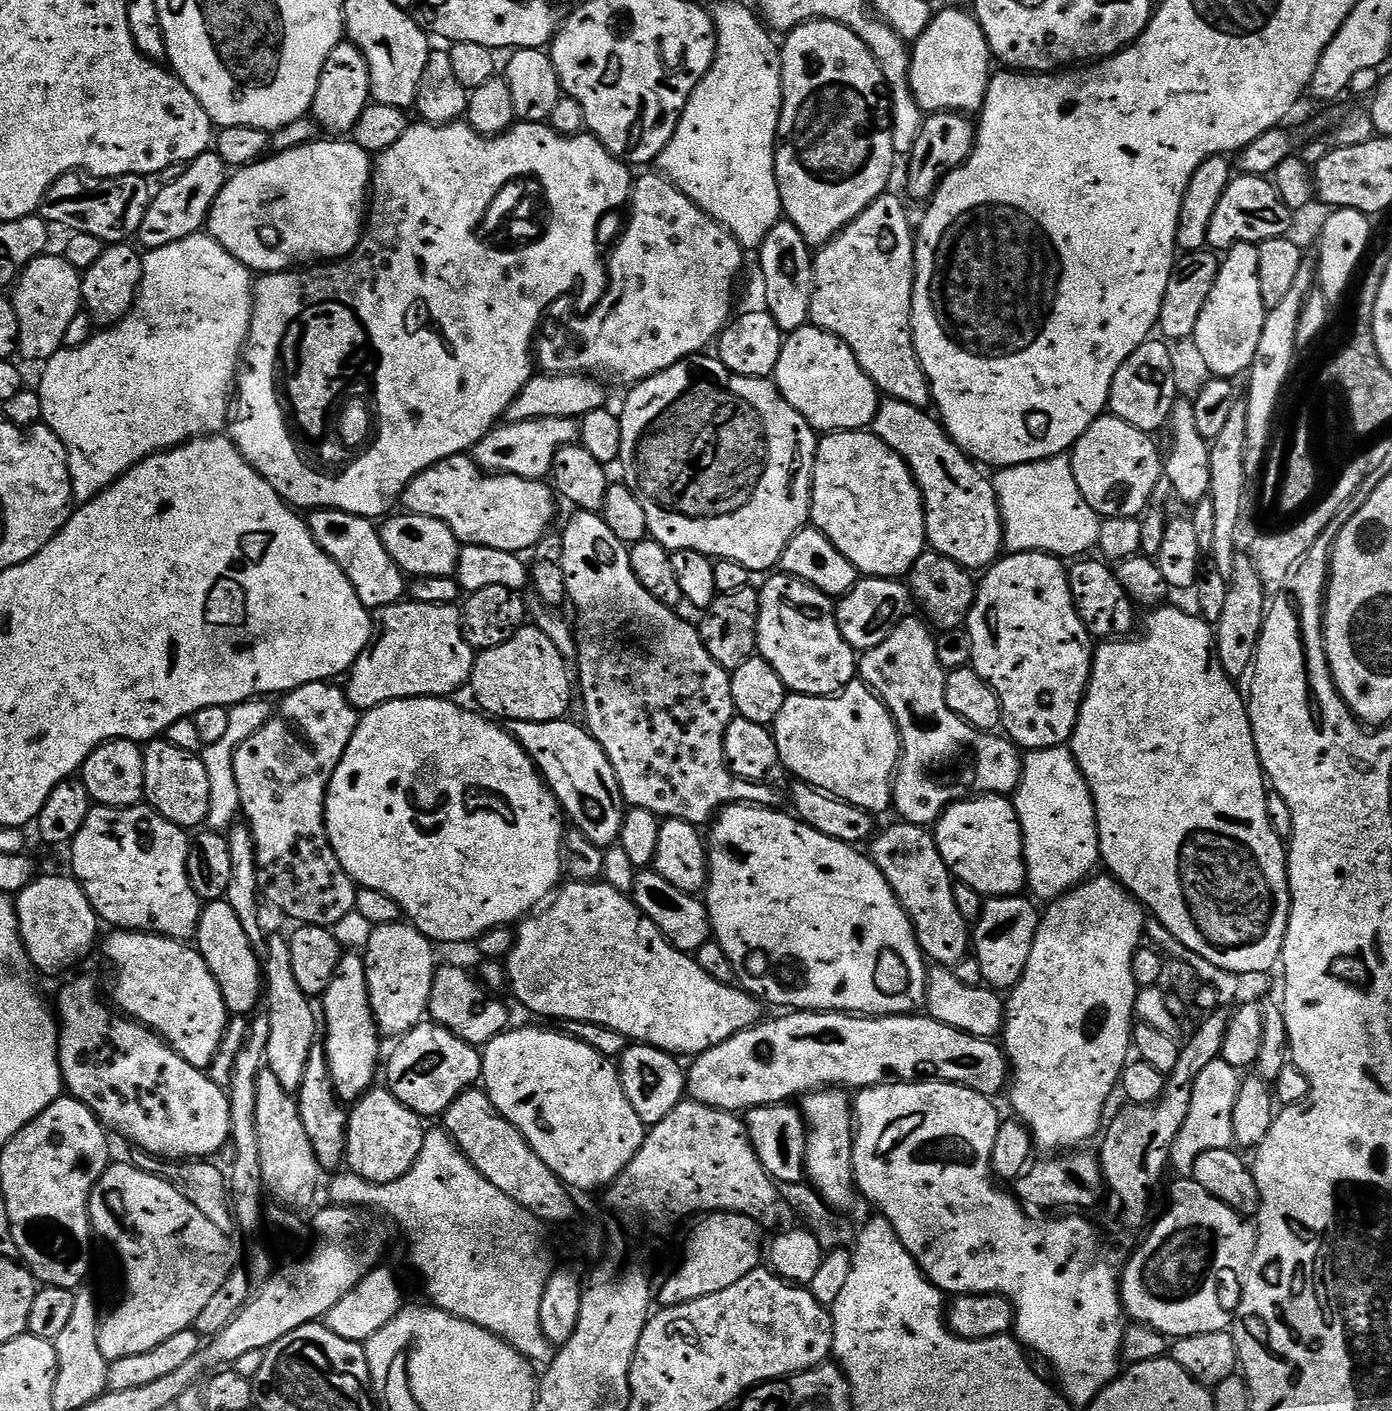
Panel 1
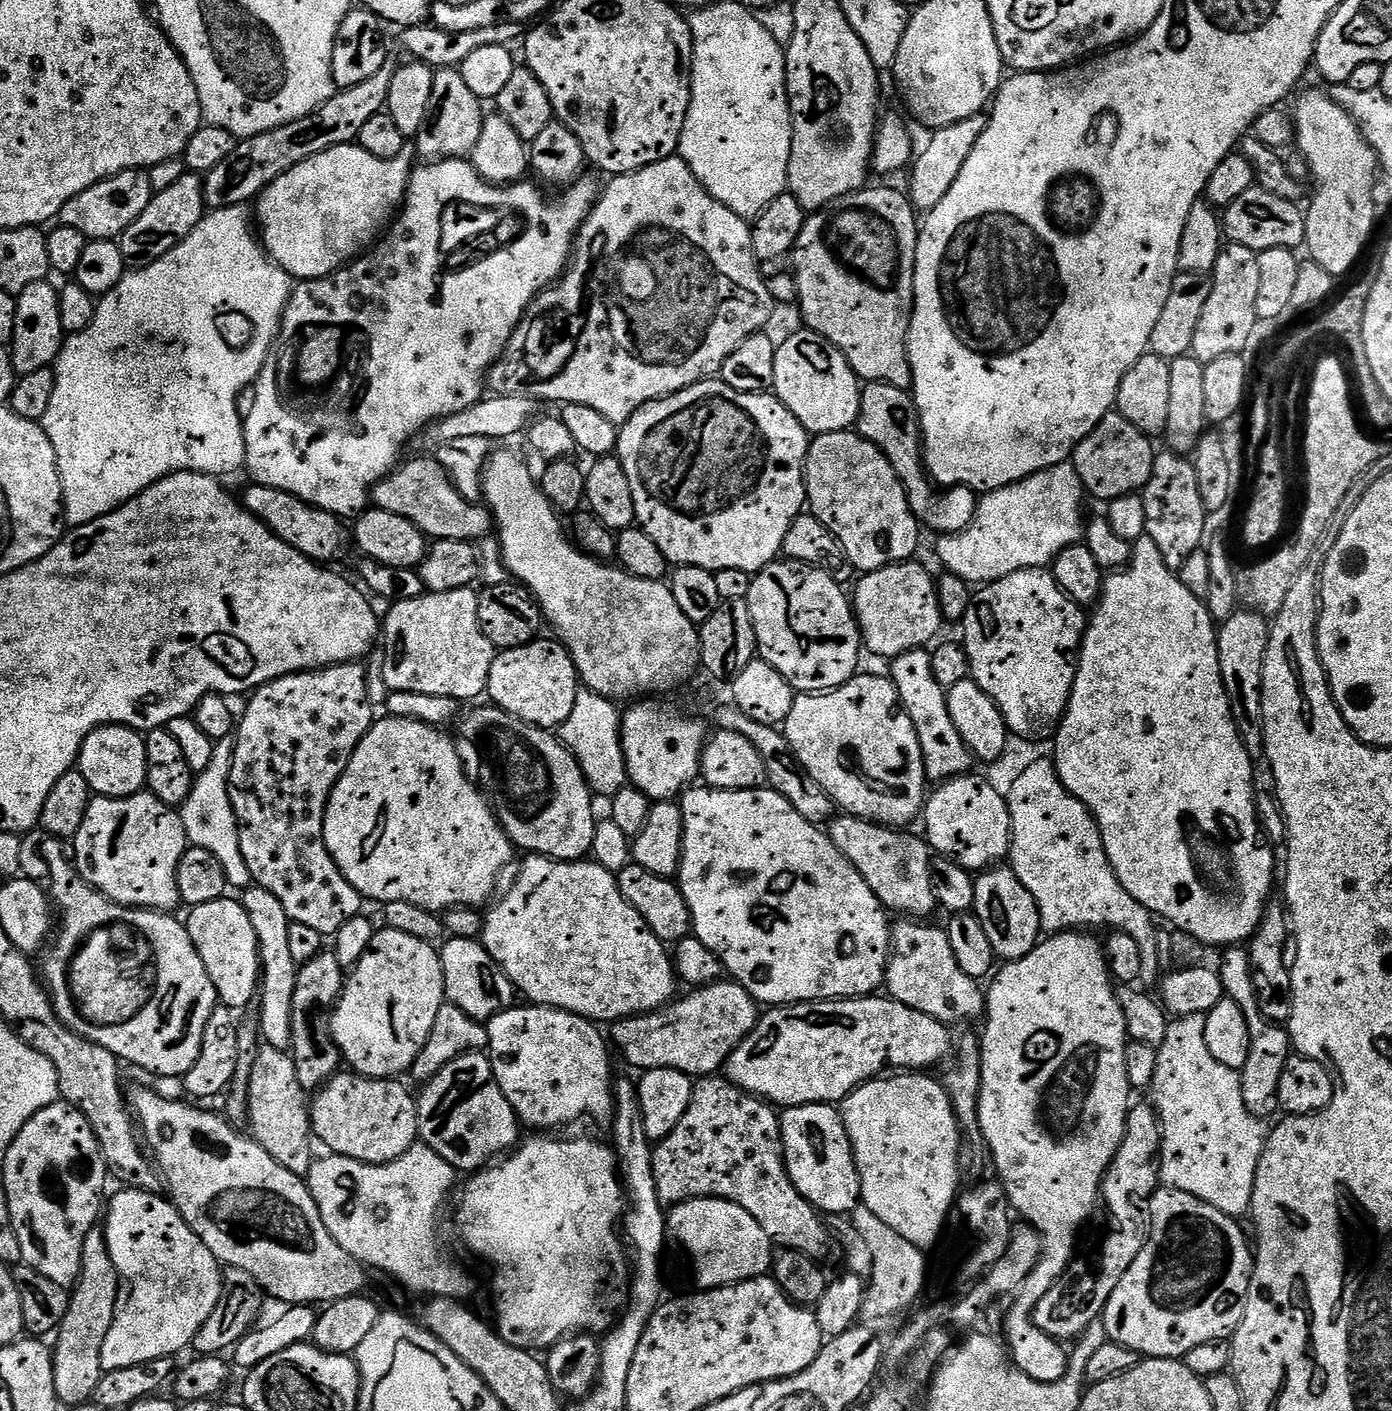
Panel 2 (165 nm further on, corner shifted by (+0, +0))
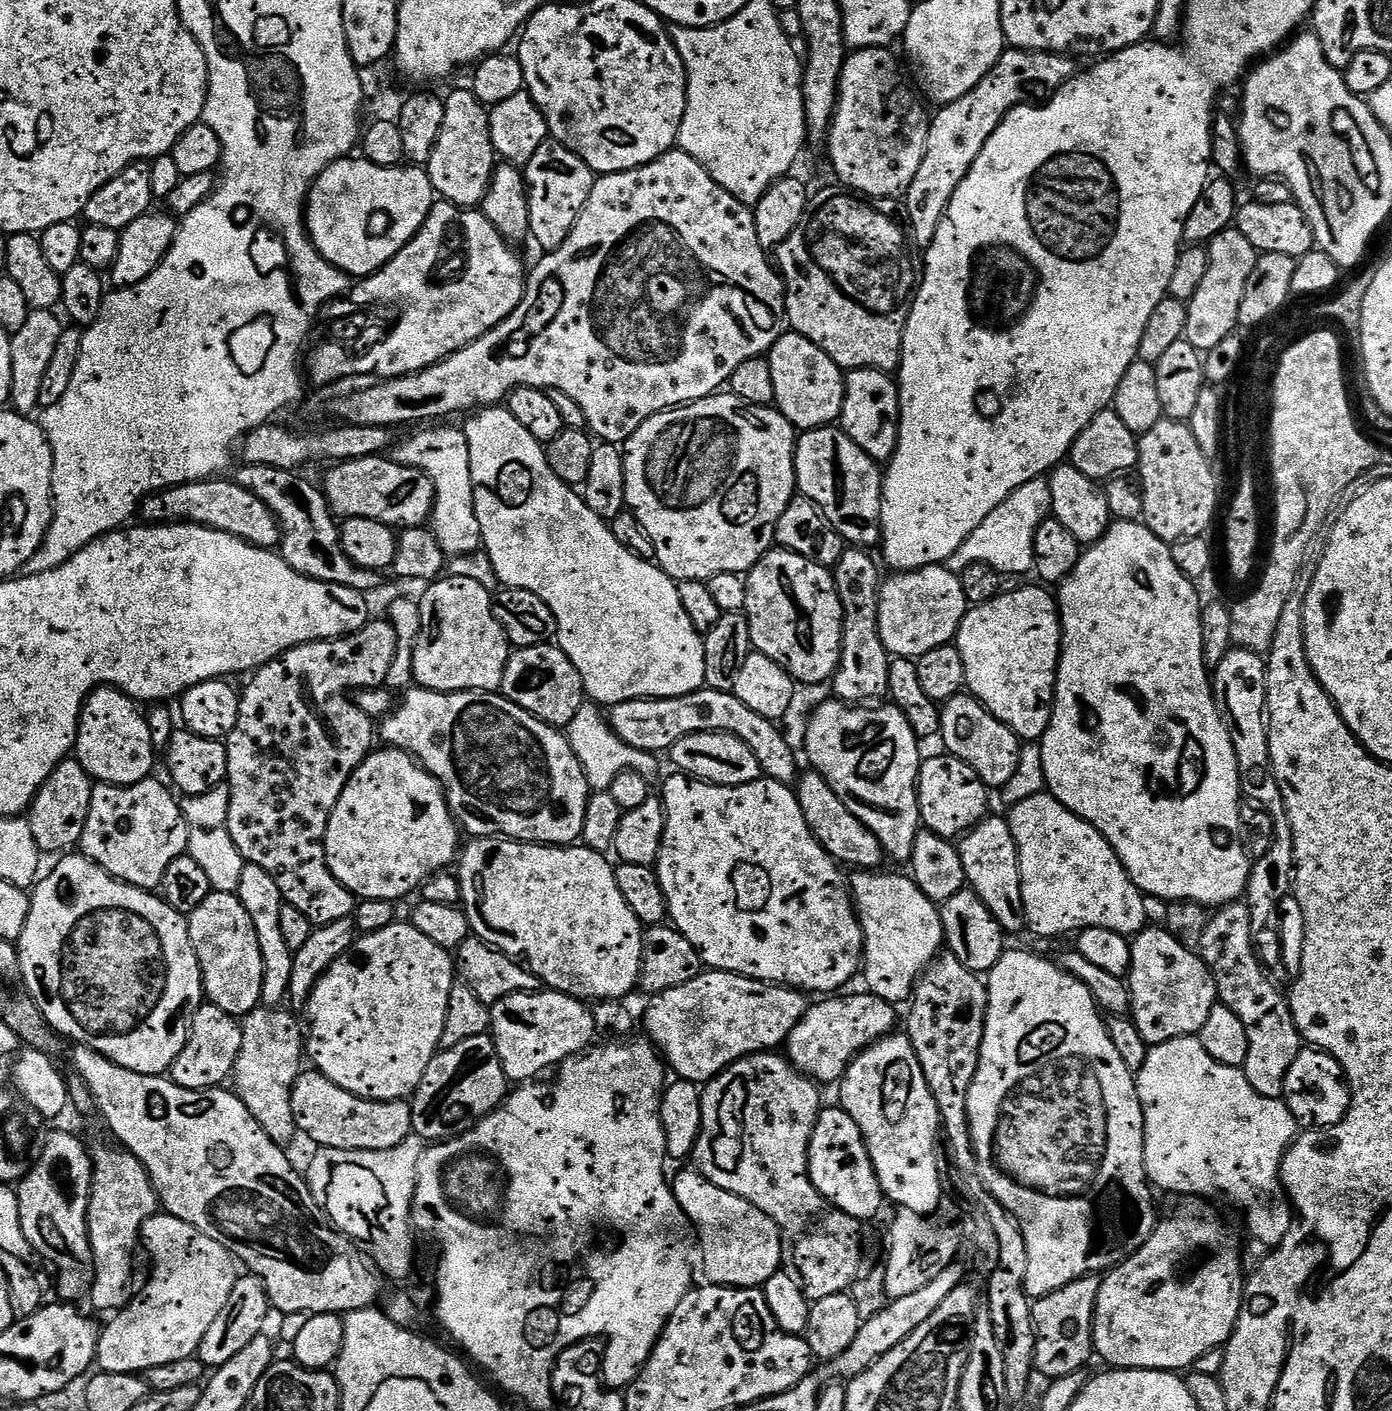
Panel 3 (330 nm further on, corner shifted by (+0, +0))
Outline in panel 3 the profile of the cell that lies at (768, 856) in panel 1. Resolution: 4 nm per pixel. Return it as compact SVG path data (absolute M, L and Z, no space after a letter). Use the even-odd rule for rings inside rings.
M683 774L675 775L668 781L663 781L666 826L654 871L662 886L662 894L666 896L668 920L698 950L701 961L709 969L718 972L733 972L739 976L764 980L767 984L783 984L786 988L794 988L805 994L836 994L843 989L840 988L843 984L850 983L855 976L857 979L864 959L864 935L860 919L856 917L856 905L852 903L850 884L846 876L840 873L841 865L819 844L810 826L806 826L806 818L802 814L802 806L798 806L795 791L789 785L767 778L731 788L725 784L707 784L704 780L693 780Z

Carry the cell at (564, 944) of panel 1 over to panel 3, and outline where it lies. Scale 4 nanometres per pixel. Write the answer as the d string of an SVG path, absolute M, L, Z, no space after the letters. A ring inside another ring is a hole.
M472 838L467 841L469 844L463 845L462 851L458 856L458 865L460 864L460 872L458 871L458 879L460 882L460 901L466 918L468 919L468 926L471 935L477 940L485 940L488 945L492 948L496 948L499 952L504 952L508 956L513 958L519 958L526 965L529 972L538 977L541 985L545 989L551 990L553 992L561 992L567 996L573 996L575 1000L583 1000L585 1002L599 1002L602 1000L618 1000L623 1001L624 996L628 996L633 991L637 991L640 982L640 967L642 966L642 946L644 945L644 934L646 931L645 925L641 924L639 918L634 914L634 910L630 910L630 906L626 906L626 898L622 898L622 890L618 890L618 882L616 881L616 870L613 861L609 859L605 853L595 852L589 848L583 846L549 846L546 844L525 844L519 840L510 840L507 838Z

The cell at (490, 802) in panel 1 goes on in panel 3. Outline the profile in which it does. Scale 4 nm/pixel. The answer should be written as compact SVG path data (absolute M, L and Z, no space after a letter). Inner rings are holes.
M391 746L369 752L330 814L324 835L328 869L360 900L399 902L457 859L458 825L441 788L409 753Z

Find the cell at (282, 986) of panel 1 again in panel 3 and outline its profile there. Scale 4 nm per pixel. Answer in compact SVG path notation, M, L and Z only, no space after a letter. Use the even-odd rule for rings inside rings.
M245 863L242 870L242 882L238 882L238 890L234 893L246 906L246 914L250 914L250 922L254 922L254 930L258 934L258 946L262 950L264 977L262 978L262 994L260 1004L264 1006L280 1006L285 1003L290 986L290 974L294 970L292 951L282 938L279 925L280 915L284 909L284 899L278 890L278 882L262 870L262 866Z

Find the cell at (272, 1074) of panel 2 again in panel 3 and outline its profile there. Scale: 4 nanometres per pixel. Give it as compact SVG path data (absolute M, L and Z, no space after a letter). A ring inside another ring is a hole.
M258 1006L253 1012L240 1020L242 1030L242 1050L238 1050L238 1062L234 1066L230 1080L234 1085L234 1091L241 1102L254 1114L254 1122L266 1130L266 1134L276 1144L288 1146L292 1139L297 1139L298 1133L294 1122L294 1110L292 1109L292 1087L302 1071L300 1059L306 1056L306 1036L302 1031L302 1024L291 1016L291 1011L283 1012L280 1006Z

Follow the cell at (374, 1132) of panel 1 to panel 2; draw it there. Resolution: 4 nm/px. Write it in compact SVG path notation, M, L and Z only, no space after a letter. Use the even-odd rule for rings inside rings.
M341 1070L311 1097L310 1115L312 1134L317 1141L325 1144L329 1153L346 1158L354 1158L367 1164L389 1164L406 1150L417 1143L420 1134L420 1123L416 1113L417 1097L399 1079L389 1078L375 1080L373 1076L361 1076L359 1072Z

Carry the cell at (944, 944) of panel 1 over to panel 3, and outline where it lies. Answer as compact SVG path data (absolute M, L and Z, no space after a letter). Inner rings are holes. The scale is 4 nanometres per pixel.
M808 770L808 773L799 777L794 788L798 806L802 806L802 814L806 818L806 826L815 834L816 840L826 849L832 859L841 865L852 870L876 870L881 867L880 863L885 863L884 847L878 842L878 838L870 831L864 823L830 790L830 786L822 779L815 770Z

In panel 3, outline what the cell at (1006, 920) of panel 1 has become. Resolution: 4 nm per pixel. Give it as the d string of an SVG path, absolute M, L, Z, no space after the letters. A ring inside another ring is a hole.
M989 814L965 836L959 837L958 847L967 887L986 902L986 910L994 914L1000 929L1006 934L1024 932L1022 906L1022 878L1020 877L1020 848L1014 842L1007 819L1003 815Z

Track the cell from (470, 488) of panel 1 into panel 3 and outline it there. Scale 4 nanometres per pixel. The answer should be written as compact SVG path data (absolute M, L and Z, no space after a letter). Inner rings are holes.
M387 455L367 456L357 460L336 462L324 476L322 491L328 499L328 507L340 518L370 518L374 522L387 524L393 530L419 528L429 523L432 507L436 505L434 482L422 470L400 464Z

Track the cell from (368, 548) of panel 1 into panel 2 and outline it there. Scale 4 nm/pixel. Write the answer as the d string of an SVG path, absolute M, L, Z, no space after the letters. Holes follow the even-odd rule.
M255 482L249 485L242 495L244 509L261 520L275 536L282 538L286 546L294 546L298 554L317 562L328 562L324 560L334 559L343 550L345 521L341 517L307 504L291 492L283 492L274 486L262 486Z

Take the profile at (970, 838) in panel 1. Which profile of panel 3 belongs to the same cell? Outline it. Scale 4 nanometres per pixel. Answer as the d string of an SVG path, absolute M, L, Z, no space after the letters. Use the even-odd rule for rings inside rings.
M941 754L923 761L920 766L920 781L916 783L918 806L920 807L920 823L925 829L942 838L955 841L965 836L969 830L989 815L987 784L966 766L957 756Z

